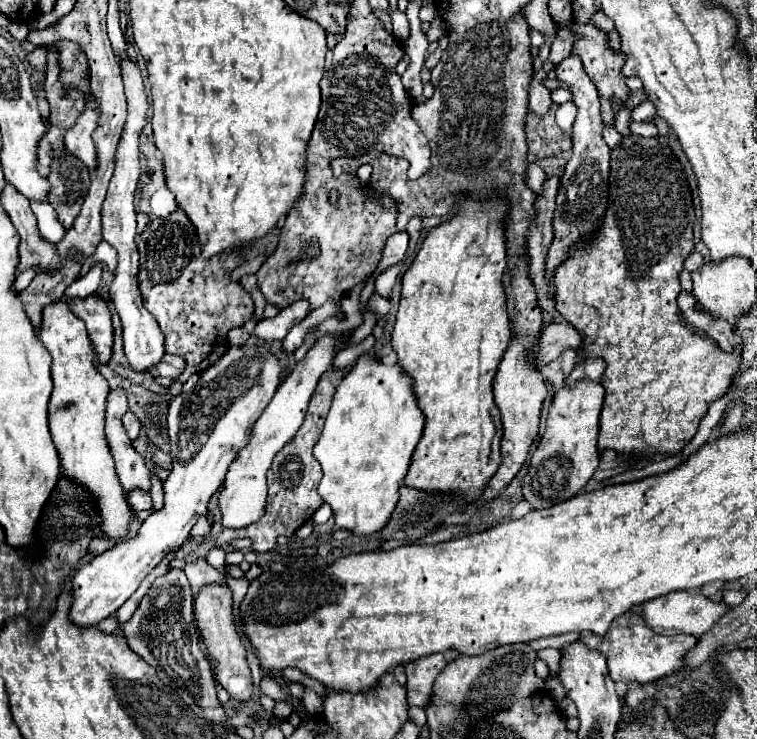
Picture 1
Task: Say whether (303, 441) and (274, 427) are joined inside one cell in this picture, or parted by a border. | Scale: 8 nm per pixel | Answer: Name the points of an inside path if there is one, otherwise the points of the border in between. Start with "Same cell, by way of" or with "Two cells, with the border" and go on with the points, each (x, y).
Two cells, with the border (264, 511), (268, 495), (267, 473), (273, 464), (273, 459), (291, 441), (299, 427), (303, 424), (311, 397), (317, 388), (321, 375), (332, 368)

